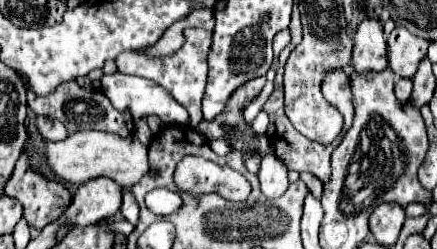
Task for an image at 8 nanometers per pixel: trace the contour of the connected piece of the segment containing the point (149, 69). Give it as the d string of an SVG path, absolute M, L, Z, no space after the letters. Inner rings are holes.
M184 29L184 45L172 55L172 57L162 57L162 59L148 59L144 55L144 49L140 51L124 51L116 57L116 65L120 73L128 73L128 75L138 75L144 79L154 81L156 85L162 85L172 97L174 101L178 101L188 113L190 113L190 127L196 129L196 125L202 121L202 95L204 95L204 85L206 85L206 57L210 51L210 41L212 41L212 33L206 29Z

